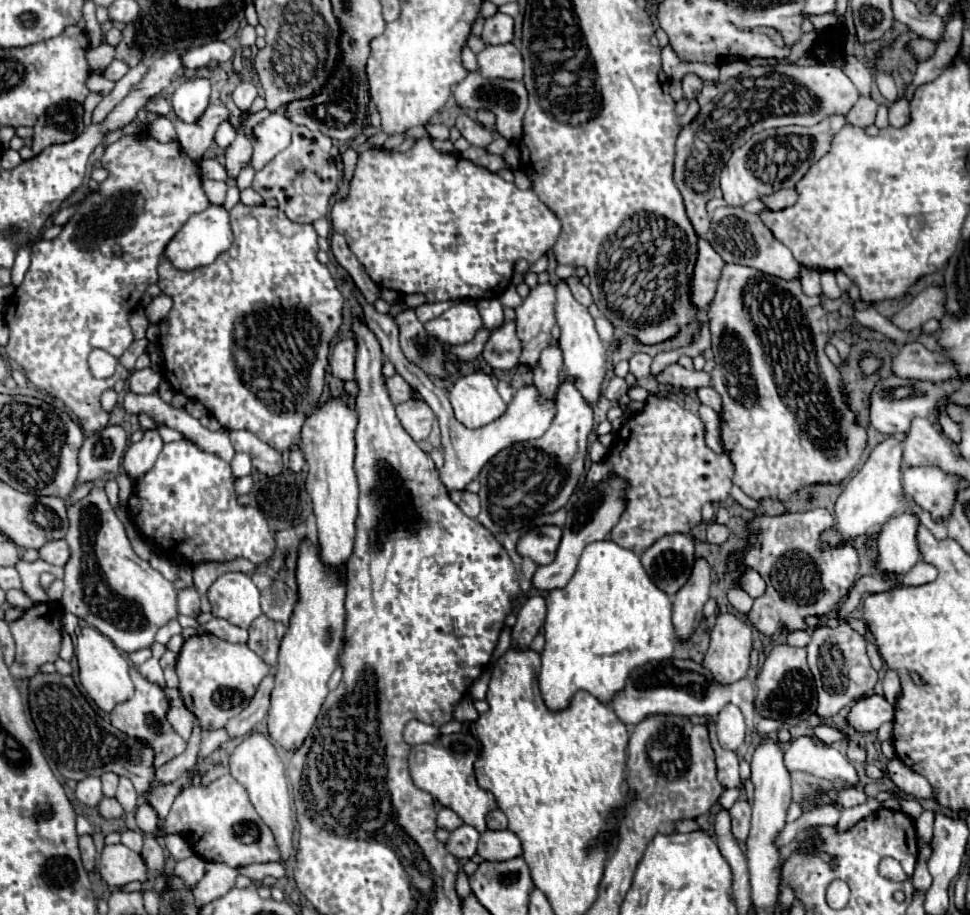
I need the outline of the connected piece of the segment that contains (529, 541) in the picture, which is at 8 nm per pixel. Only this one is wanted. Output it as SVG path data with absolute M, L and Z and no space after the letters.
M539 525L523 533L517 541L517 553L533 559L537 565L547 565L555 559L561 541L561 529L555 525Z

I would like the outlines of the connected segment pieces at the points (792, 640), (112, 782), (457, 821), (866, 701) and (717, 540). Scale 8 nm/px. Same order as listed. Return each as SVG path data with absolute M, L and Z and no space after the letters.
M791 631L791 633L787 633L785 643L793 645L793 647L805 647L809 643L809 639L811 639L811 635L807 631Z
M103 773L101 775L101 781L103 781L103 793L107 797L113 797L115 791L117 791L117 783L119 783L119 777L115 773Z
M443 807L443 809L439 811L439 815L437 815L437 827L443 827L443 829L447 829L447 831L453 831L453 829L457 829L459 825L463 825L463 821L461 821L461 817L459 817L457 813L453 813L453 811L447 809L447 807Z
M879 695L863 697L861 701L855 703L847 719L861 733L877 731L883 723L893 721L893 705L889 705L885 697L879 697Z
M715 521L707 523L707 543L721 545L721 543L727 541L727 535L729 535L729 527L727 525L719 525Z

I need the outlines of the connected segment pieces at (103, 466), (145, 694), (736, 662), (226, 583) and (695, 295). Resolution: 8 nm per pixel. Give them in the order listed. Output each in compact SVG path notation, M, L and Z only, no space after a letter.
M109 425L103 431L87 437L79 449L77 485L101 479L107 473L115 473L121 465L125 447L127 435L119 425Z
M135 667L131 669L131 675L133 675L133 683L135 683L135 695L131 699L119 703L109 713L111 715L111 725L117 727L119 731L127 733L127 735L133 735L141 741L151 743L151 747L155 749L155 767L161 767L163 763L171 761L173 757L177 757L185 751L185 741L173 731L173 727L165 719L165 713L169 709L169 701L167 701L163 689L159 685L143 679Z
M723 613L711 631L705 667L719 683L735 683L745 677L753 649L751 625L733 613Z
M223 573L209 589L207 599L213 605L213 617L247 629L261 615L259 589L245 573Z
M699 239L697 247L697 261L691 277L691 303L695 303L697 311L705 311L715 297L725 261L705 239Z

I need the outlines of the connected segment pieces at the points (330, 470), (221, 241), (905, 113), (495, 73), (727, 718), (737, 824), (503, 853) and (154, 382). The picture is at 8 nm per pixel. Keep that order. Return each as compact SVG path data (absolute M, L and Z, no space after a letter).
M345 395L329 397L317 405L315 411L305 419L301 429L301 447L307 461L305 489L313 501L313 513L317 517L319 547L325 563L337 567L353 553L355 539L355 517L357 517L357 477L353 469L355 459L355 427L357 411L351 407Z
M209 205L207 211L191 215L191 219L187 219L183 229L167 245L165 255L171 259L171 263L177 269L191 271L195 267L211 265L223 251L229 249L231 239L233 239L233 231L231 231L231 221L229 221L229 211L223 205Z
M899 99L889 107L889 125L891 127L903 127L909 121L909 101Z
M513 43L487 45L477 53L477 71L487 79L523 79L523 59Z
M725 705L717 715L717 737L723 749L737 751L745 739L745 719L737 705Z
M737 801L731 809L731 819L733 819L733 835L737 841L747 839L749 835L749 827L751 827L751 805L747 801Z
M505 829L505 831L485 831L479 837L477 853L487 861L507 861L519 857L523 853L519 837Z
M147 367L147 369L141 369L141 371L133 371L127 383L129 383L131 391L147 395L147 393L157 391L157 387L161 383L161 375L157 371L153 371L151 367Z

